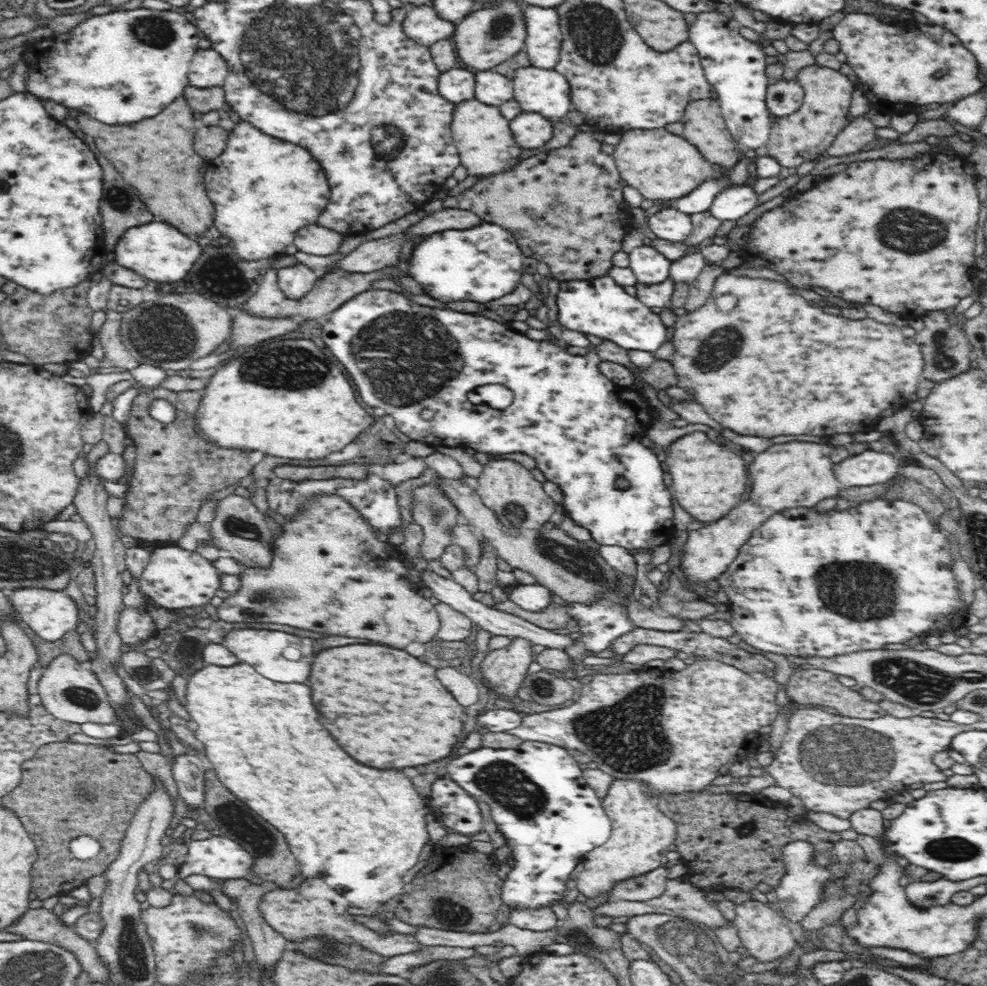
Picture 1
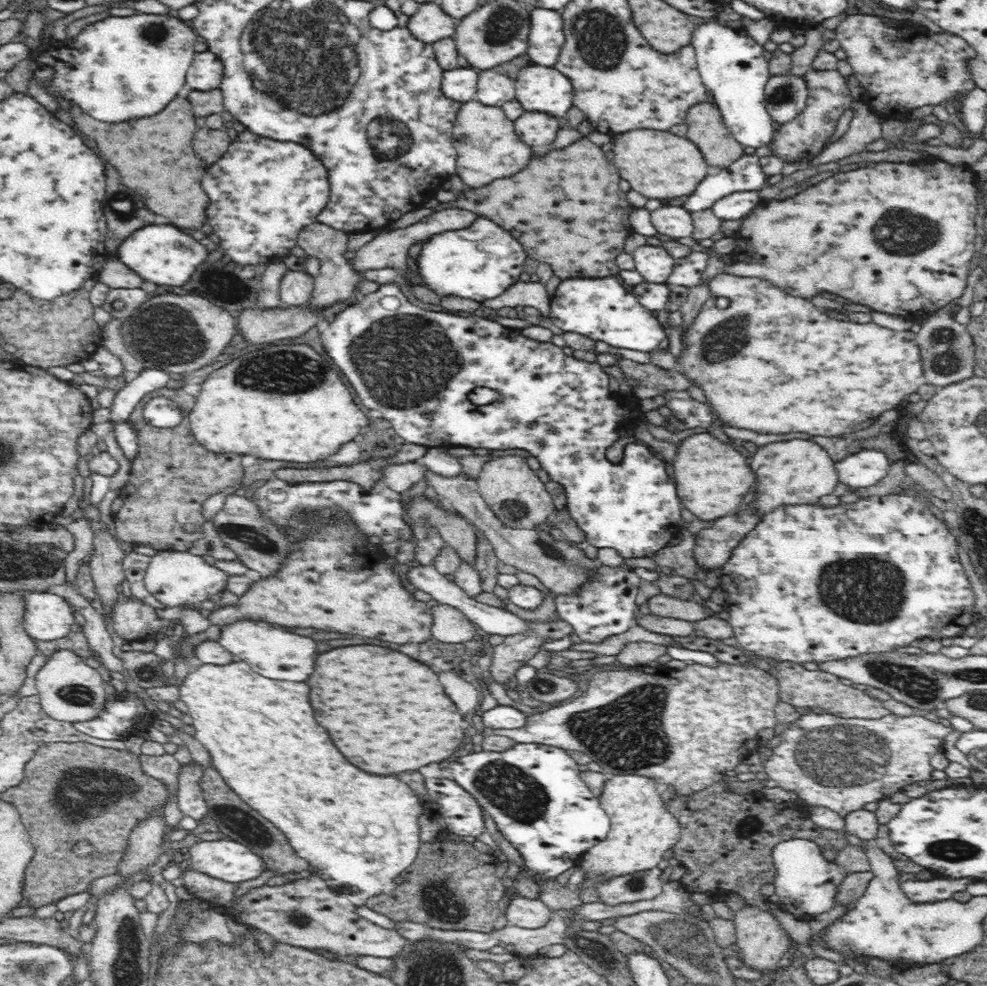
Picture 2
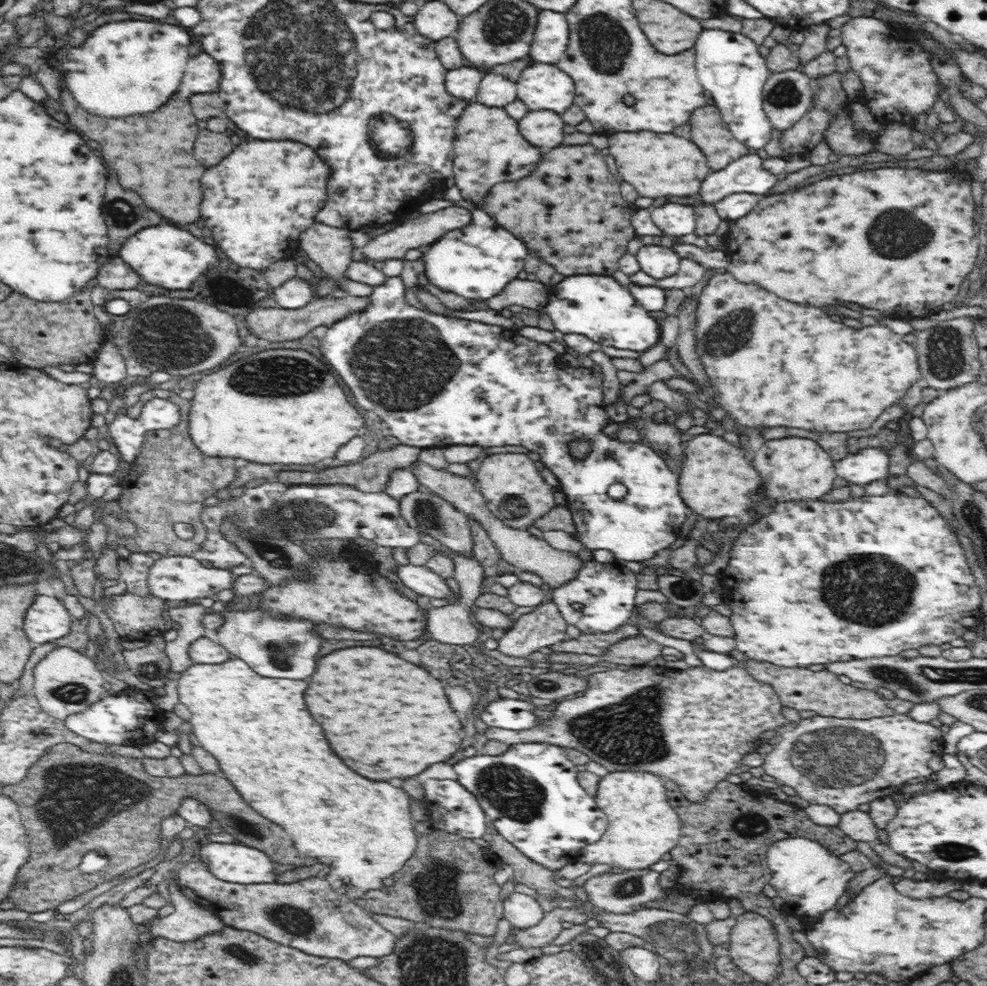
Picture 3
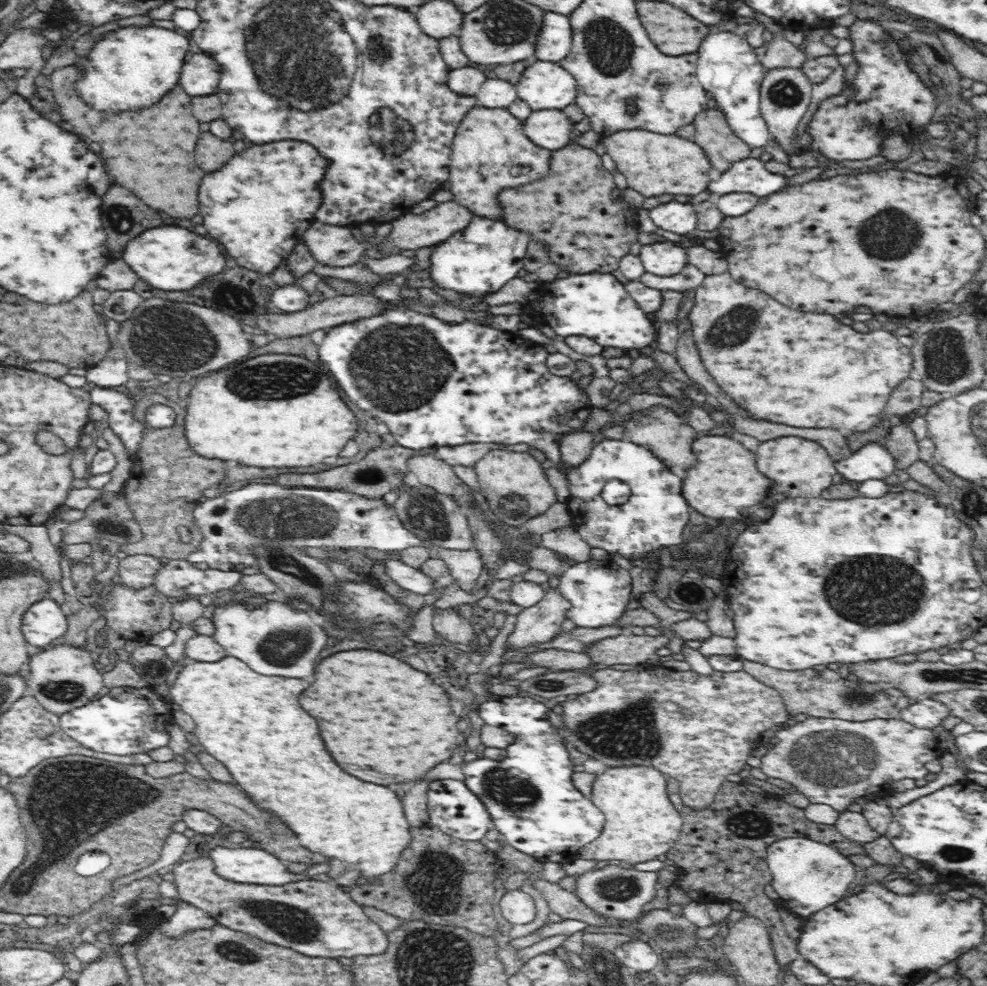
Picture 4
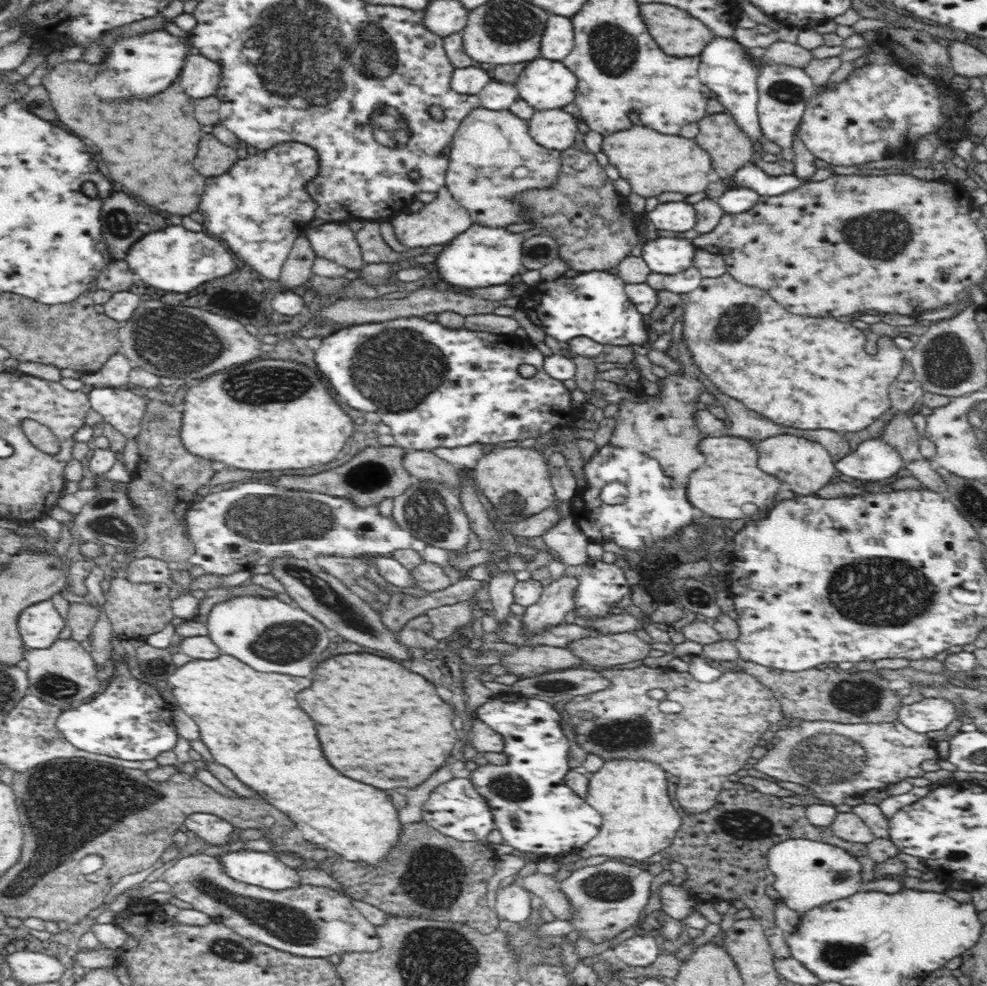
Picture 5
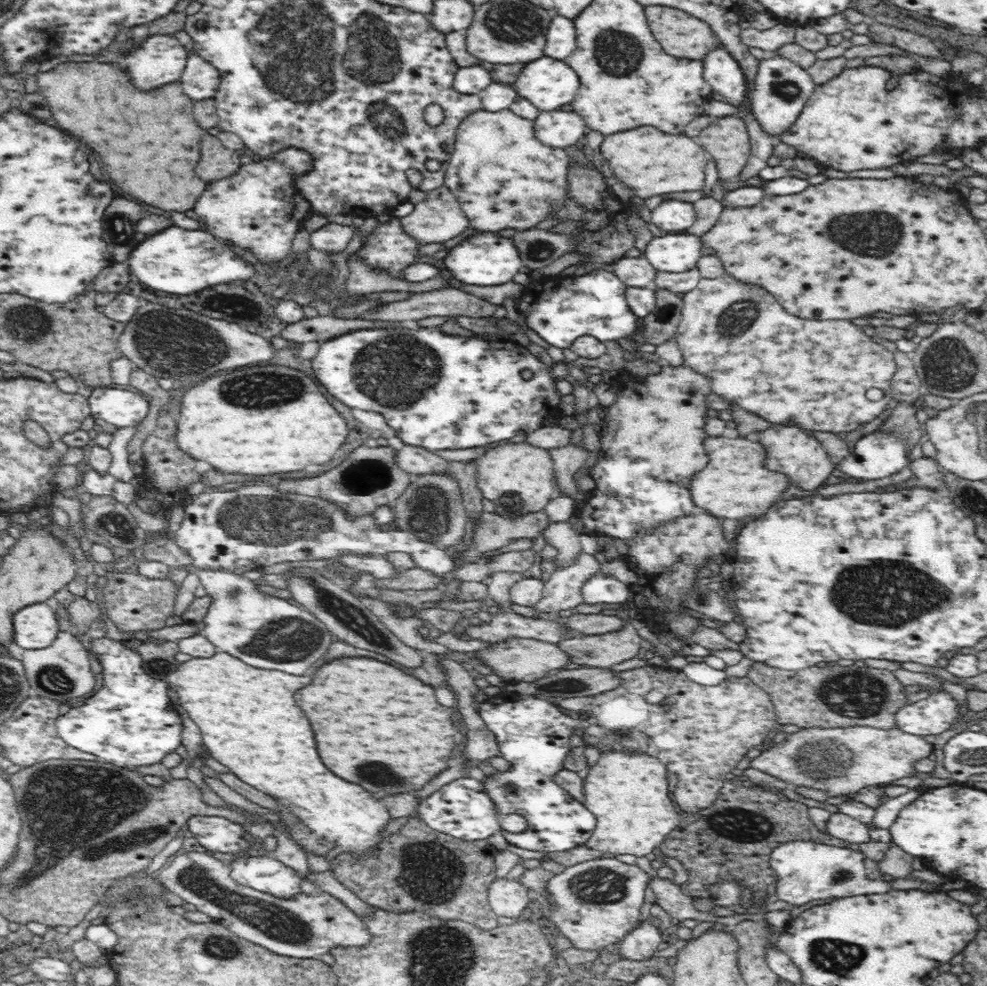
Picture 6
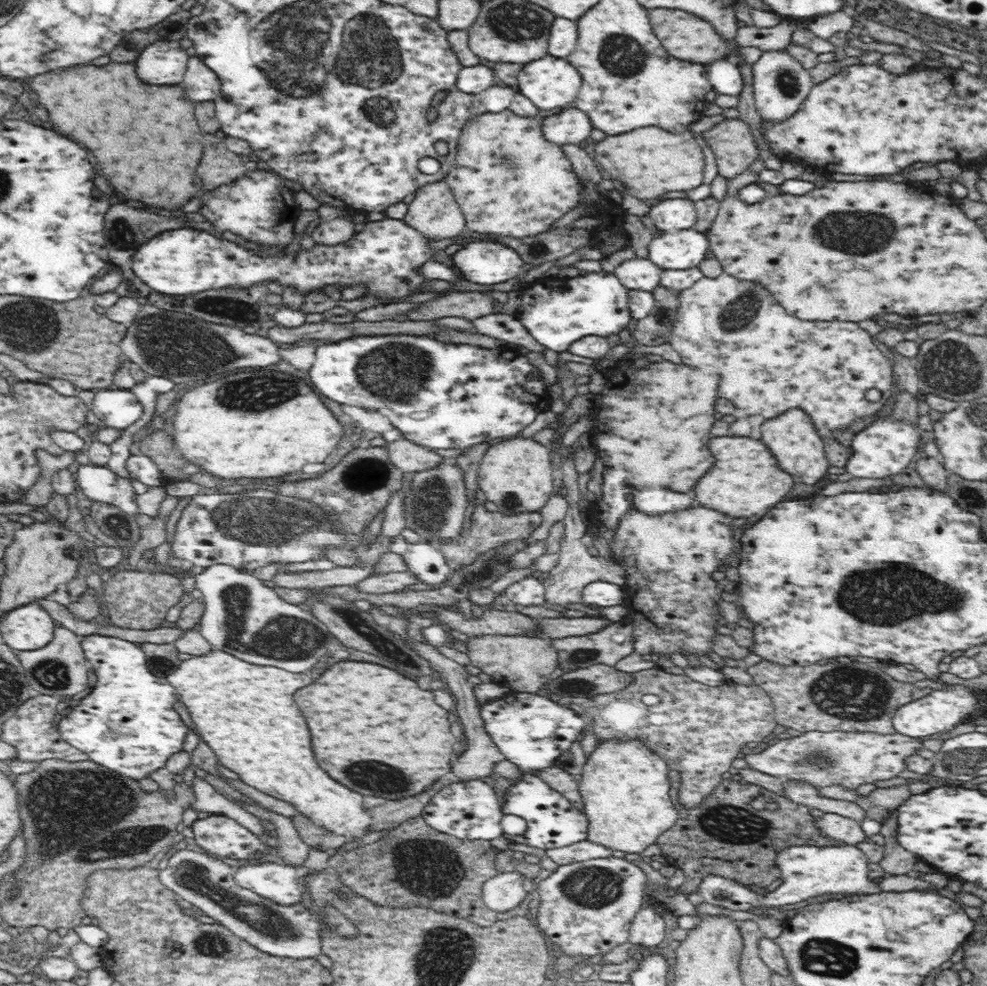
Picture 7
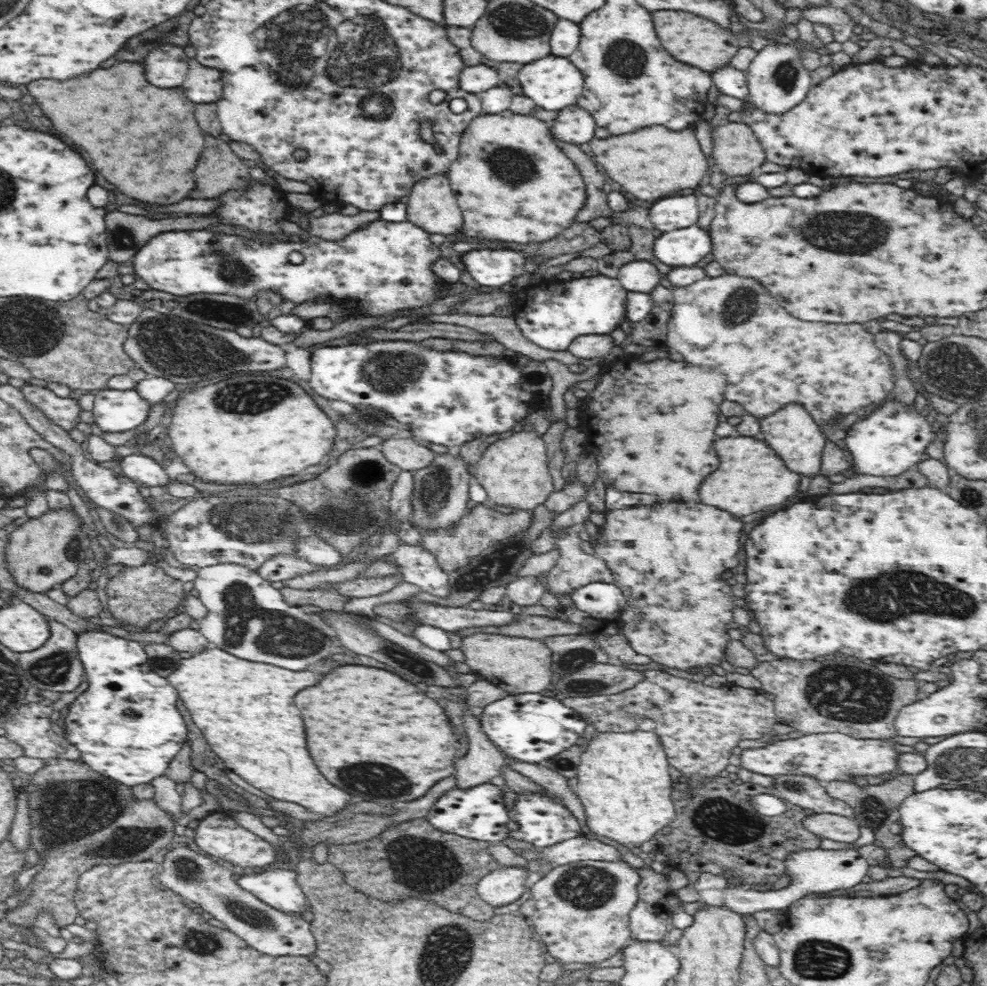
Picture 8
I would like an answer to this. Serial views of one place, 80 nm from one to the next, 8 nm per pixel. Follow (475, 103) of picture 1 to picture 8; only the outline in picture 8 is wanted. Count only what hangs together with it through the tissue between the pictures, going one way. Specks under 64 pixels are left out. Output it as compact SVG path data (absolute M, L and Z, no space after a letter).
M510 110L473 118L462 133L458 158L451 162L447 174L453 195L462 211L463 224L460 228L464 228L464 234L472 238L506 240L520 245L552 241L574 223L573 218L584 206L587 197L585 182L579 170L556 146L546 122L534 116L512 114Z

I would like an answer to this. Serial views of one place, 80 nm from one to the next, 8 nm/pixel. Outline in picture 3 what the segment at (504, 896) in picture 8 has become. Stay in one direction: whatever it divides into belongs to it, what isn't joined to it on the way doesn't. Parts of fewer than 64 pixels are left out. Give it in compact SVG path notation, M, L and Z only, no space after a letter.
M512 892L503 901L504 926L525 929L541 923L545 919L544 910L536 899L530 895Z

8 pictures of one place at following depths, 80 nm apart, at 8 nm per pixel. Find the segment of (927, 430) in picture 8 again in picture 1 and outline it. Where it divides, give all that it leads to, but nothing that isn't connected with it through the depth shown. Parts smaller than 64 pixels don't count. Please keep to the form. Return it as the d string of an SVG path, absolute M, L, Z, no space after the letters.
M861 452L833 463L833 472L842 487L872 486L890 482L898 476L901 460L884 452Z

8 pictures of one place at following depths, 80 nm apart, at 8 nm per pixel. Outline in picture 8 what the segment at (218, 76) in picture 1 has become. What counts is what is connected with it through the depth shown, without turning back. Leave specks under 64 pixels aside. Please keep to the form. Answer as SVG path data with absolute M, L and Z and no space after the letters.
M190 60L190 70L188 70L188 78L182 84L184 94L192 100L192 102L216 102L222 96L222 80L218 70L206 68L196 60Z

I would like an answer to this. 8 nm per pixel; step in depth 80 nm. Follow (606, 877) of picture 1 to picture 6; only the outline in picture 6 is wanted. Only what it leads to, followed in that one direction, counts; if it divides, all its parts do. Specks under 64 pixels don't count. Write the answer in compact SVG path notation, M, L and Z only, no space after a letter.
M610 749L600 756L594 768L589 769L590 774L583 779L583 805L594 815L596 823L591 831L591 838L587 841L588 848L600 853L646 857L663 844L671 830L680 825L680 815L675 810L676 804L673 803L673 795L669 792L670 773L661 759L636 749Z

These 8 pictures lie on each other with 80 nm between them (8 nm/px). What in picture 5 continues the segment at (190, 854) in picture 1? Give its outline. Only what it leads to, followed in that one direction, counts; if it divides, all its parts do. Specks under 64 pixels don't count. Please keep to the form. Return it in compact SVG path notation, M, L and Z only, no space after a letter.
M240 850L217 856L226 874L238 882L279 891L300 886L298 870L284 864L276 854Z

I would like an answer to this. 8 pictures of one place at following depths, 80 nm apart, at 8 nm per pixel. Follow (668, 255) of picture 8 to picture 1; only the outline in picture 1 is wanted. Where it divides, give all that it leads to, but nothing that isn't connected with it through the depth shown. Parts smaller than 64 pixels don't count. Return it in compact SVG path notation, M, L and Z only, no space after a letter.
M651 246L634 248L629 253L629 261L637 282L658 285L669 278L672 261Z

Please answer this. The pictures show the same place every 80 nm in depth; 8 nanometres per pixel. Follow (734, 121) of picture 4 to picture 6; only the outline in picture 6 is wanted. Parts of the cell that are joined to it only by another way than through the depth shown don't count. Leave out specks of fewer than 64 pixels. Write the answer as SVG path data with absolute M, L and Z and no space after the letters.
M724 45L716 48L702 60L703 76L711 86L712 92L718 92L724 102L740 108L751 102L748 97L748 84L746 75L742 73L740 65L726 50Z

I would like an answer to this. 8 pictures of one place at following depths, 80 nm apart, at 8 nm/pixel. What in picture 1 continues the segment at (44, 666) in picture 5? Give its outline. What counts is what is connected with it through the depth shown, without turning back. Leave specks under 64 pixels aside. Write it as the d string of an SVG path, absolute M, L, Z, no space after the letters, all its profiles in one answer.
M60 654L50 660L50 664L43 668L42 676L37 686L42 704L52 717L65 722L84 724L86 722L110 723L118 715L114 714L114 707L108 701L106 689L97 679L89 665L78 663L72 655Z

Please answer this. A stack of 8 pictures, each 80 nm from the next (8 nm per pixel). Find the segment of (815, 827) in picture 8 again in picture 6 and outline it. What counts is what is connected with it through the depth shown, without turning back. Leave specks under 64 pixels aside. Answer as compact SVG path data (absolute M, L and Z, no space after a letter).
M832 814L825 824L826 832L833 838L838 838L844 845L860 845L871 841L869 828L862 822L846 814Z

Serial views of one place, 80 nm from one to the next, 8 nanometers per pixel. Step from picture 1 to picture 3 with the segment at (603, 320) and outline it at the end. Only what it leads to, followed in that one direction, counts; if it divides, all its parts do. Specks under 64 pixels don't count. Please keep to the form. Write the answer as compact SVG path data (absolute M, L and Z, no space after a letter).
M580 274L564 277L558 284L547 288L545 312L556 330L564 335L582 334L604 346L620 350L645 352L661 340L661 330L656 320L648 314L627 287L610 275Z

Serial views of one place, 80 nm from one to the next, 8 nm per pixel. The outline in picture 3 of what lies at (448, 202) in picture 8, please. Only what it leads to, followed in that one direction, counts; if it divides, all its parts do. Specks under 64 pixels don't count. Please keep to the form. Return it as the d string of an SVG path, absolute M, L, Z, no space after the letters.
M452 205L435 212L422 213L411 221L402 221L402 218L400 218L393 225L386 227L386 231L370 239L363 246L362 252L365 262L370 265L372 262L382 262L382 260L392 260L392 258L402 260L406 252L412 250L412 248L422 247L425 249L434 244L442 234L446 234L450 230L458 230L458 228L470 224L471 211L464 207Z

